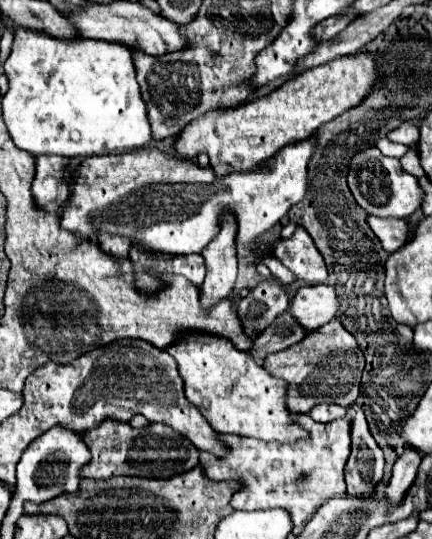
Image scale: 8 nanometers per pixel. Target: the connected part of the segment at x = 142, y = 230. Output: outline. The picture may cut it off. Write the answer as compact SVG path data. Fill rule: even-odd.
M311 135L311 139L303 139L303 143L289 143L269 163L261 163L261 167L253 171L233 171L225 177L215 177L213 169L201 169L195 161L171 157L169 153L157 151L157 149L137 149L131 153L121 155L99 155L89 157L79 163L75 169L75 175L71 179L71 195L67 203L61 209L59 225L65 231L75 233L81 239L97 239L101 231L109 235L121 235L129 237L131 245L141 247L147 255L189 255L189 253L201 253L211 239L217 237L221 231L221 219L225 215L231 215L237 223L237 235L235 243L253 243L261 233L271 229L295 203L299 203L305 197L307 191L307 165L309 159L315 153L317 135ZM201 183L209 187L209 199L201 203Z

